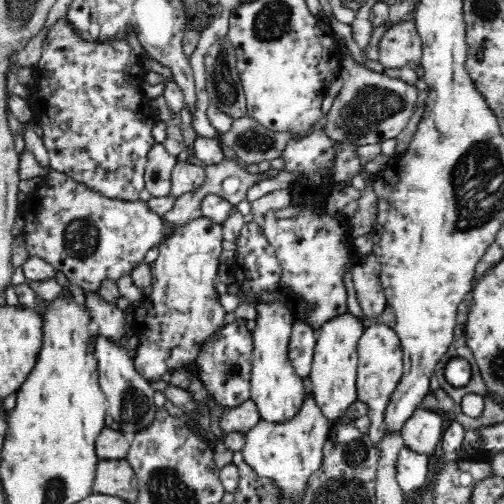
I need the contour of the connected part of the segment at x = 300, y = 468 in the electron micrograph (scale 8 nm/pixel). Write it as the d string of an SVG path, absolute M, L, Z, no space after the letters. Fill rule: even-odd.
M306 376L303 379L305 391L303 401L297 411L289 418L280 422L270 422L260 418L249 428L245 436L245 445L241 449L242 456L248 465L252 465L258 475L266 476L279 484L287 500L298 500L302 496L306 482L313 470L316 470L323 457L323 446L330 434L327 418L314 400L312 381Z

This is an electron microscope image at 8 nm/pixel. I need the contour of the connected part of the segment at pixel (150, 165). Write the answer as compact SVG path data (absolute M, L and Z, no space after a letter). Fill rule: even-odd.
M155 142L148 150L145 188L153 197L170 195L171 170L176 161L176 156L169 154L163 143Z

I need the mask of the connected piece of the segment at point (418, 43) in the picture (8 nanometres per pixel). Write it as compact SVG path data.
M406 20L401 24L394 24L388 28L384 33L380 33L380 40L378 40L378 63L384 69L402 69L404 67L416 71L422 66L422 39L416 30L416 20Z

